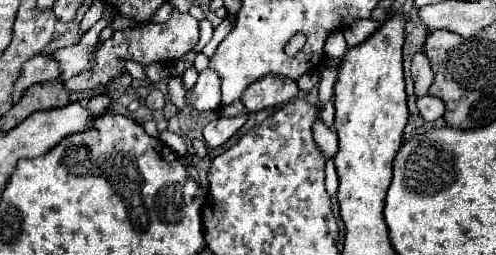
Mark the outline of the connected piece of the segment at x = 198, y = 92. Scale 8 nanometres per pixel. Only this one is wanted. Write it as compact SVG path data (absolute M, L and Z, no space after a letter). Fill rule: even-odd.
M205 68L203 72L199 72L199 78L191 90L187 106L197 112L211 112L211 110L221 108L219 76L213 70Z

